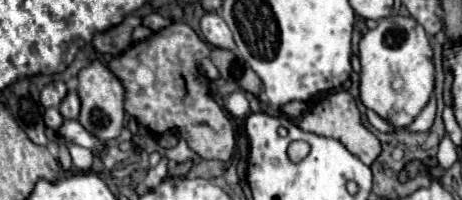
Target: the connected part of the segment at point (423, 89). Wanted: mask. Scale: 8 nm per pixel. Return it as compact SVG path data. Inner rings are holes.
M385 17L379 25L363 35L359 41L359 97L367 109L373 109L379 117L389 121L395 129L405 129L427 105L435 87L433 49L425 29L411 17ZM401 79L401 87L395 89L393 81Z

